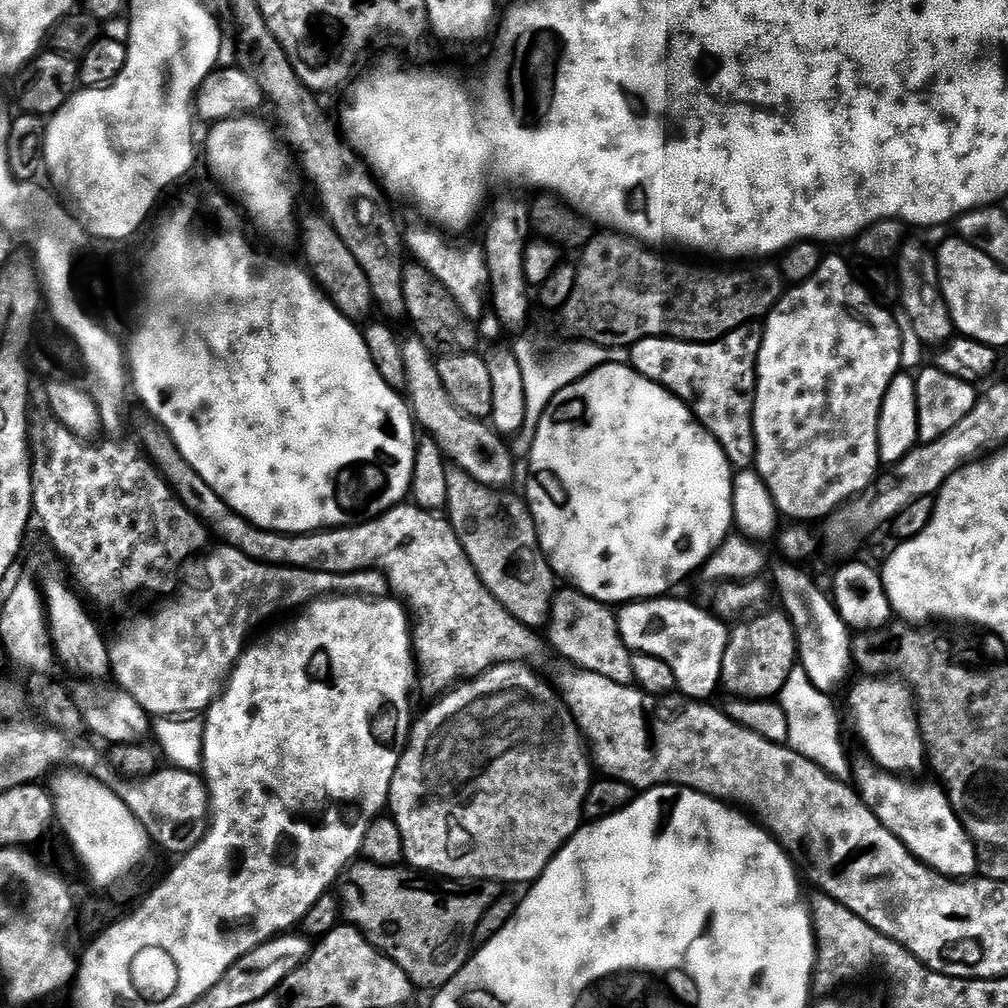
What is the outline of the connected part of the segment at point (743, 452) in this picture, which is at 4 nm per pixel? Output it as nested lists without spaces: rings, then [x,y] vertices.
[[[759,323],[743,324],[720,340],[696,344],[693,340],[674,340],[671,336],[647,336],[635,340],[628,348],[627,363],[635,372],[650,378],[658,386],[673,392],[696,415],[696,421],[722,446],[733,469],[751,469],[756,463],[754,434],[754,398],[756,397],[756,363],[762,350],[764,329]]]

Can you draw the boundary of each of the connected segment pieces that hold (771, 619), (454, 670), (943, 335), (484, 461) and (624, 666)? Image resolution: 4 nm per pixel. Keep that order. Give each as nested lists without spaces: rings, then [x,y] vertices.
[[[783,611],[768,612],[765,616],[756,616],[745,624],[733,627],[726,646],[726,654],[722,658],[722,684],[732,694],[744,698],[776,698],[782,686],[786,686],[786,678],[798,666],[797,638],[795,627]]]
[[[151,426],[144,432],[143,447],[151,461],[158,465],[168,480],[175,496],[186,505],[199,519],[207,524],[213,533],[221,536],[223,543],[230,548],[242,550],[246,554],[259,560],[263,564],[274,564],[277,566],[287,566],[290,568],[307,568],[310,572],[358,572],[361,570],[375,570],[384,573],[388,580],[388,587],[403,603],[407,611],[415,617],[414,624],[414,651],[418,661],[419,671],[428,679],[428,688],[435,694],[445,691],[453,685],[459,678],[471,678],[484,672],[485,669],[499,664],[502,661],[516,658],[520,651],[528,644],[530,629],[478,578],[470,558],[466,558],[466,550],[462,550],[462,542],[458,542],[458,534],[454,534],[452,523],[443,515],[435,512],[427,512],[424,508],[411,502],[401,502],[395,504],[393,508],[388,508],[385,512],[373,515],[371,518],[361,519],[338,528],[322,528],[318,532],[303,532],[302,534],[290,534],[289,532],[275,532],[274,530],[262,530],[254,526],[242,514],[238,514],[182,458],[178,446],[168,436],[168,433],[159,426]]]
[[[908,238],[900,245],[894,260],[895,264],[894,275],[900,281],[898,304],[910,318],[910,326],[914,326],[914,334],[918,334],[921,344],[938,346],[950,340],[954,334],[952,315],[946,306],[946,298],[942,294],[935,251]]]
[[[419,338],[405,339],[401,352],[406,368],[404,388],[412,415],[419,427],[444,452],[455,467],[461,468],[470,478],[491,488],[503,489],[512,480],[512,452],[507,448],[505,437],[483,419],[468,416],[446,394],[442,378],[438,378],[436,360],[431,356],[429,345]]]
[[[561,587],[552,597],[546,630],[553,650],[562,659],[584,668],[585,673],[602,674],[602,678],[610,678],[619,684],[633,683],[633,653],[618,630],[616,612],[609,605],[582,594],[577,588]]]

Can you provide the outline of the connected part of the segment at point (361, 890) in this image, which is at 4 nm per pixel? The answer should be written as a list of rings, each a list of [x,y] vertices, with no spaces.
[[[356,862],[338,884],[342,916],[395,962],[417,989],[443,988],[467,962],[482,914],[502,891],[494,880],[450,880],[413,870]]]

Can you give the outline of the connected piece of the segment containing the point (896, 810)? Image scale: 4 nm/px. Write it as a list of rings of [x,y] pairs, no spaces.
[[[871,762],[857,763],[854,768],[854,787],[864,800],[864,805],[878,817],[882,826],[890,830],[890,834],[898,837],[926,867],[932,868],[938,874],[949,876],[952,880],[968,880],[978,872],[976,862],[976,847],[968,837],[968,831],[956,817],[956,811],[950,806],[948,794],[943,787],[932,784],[907,784],[907,779],[899,775],[883,771]]]

